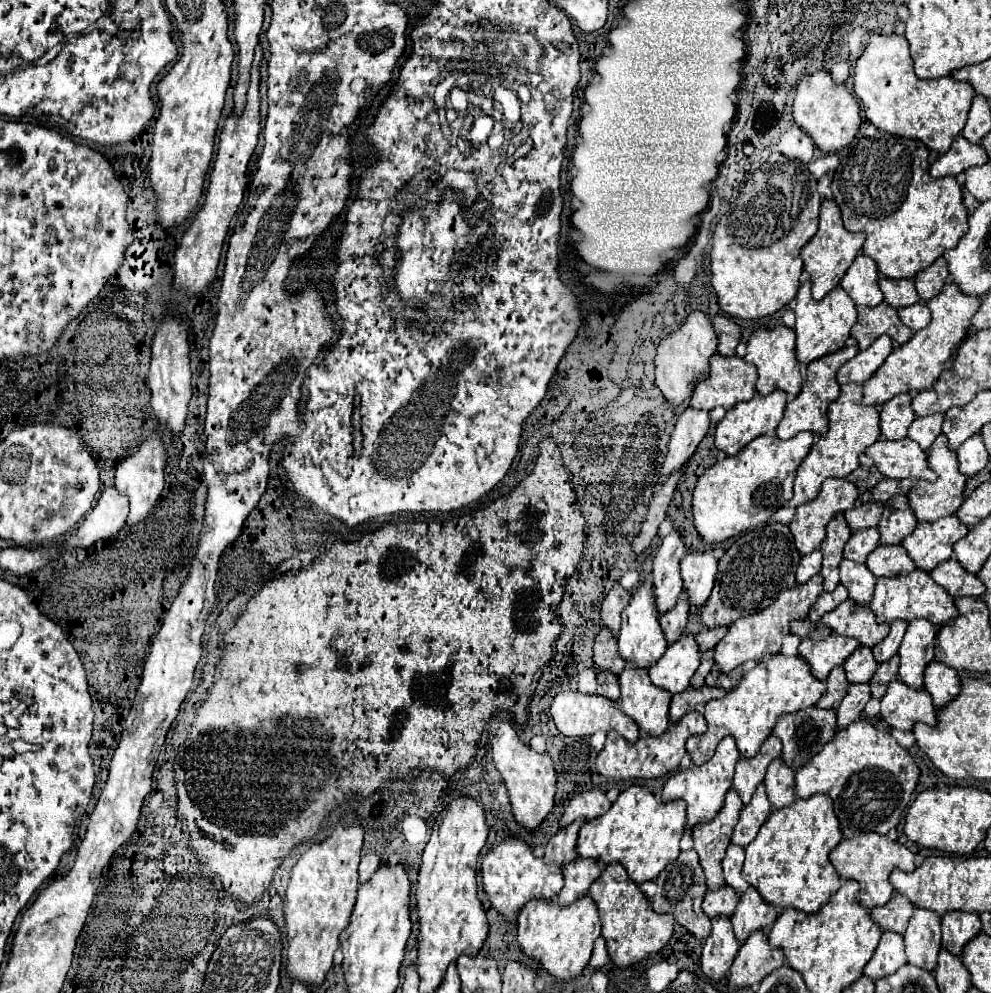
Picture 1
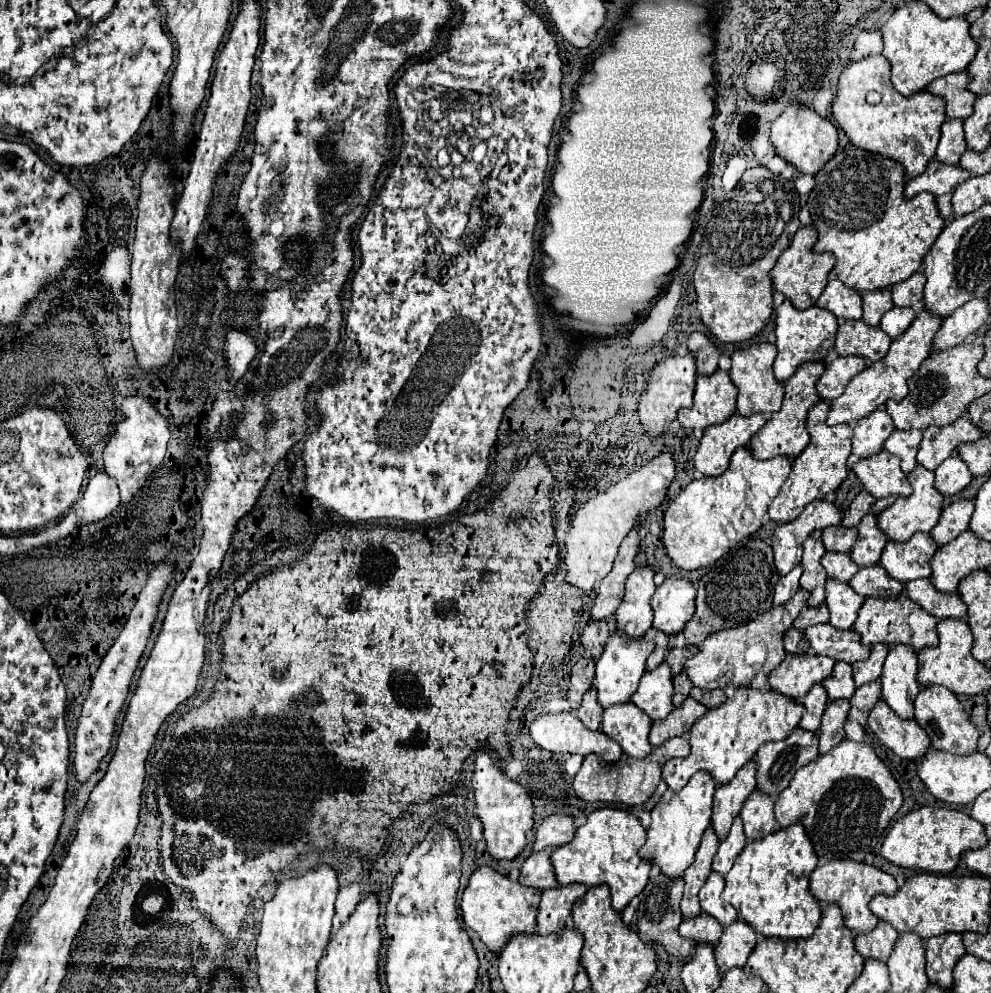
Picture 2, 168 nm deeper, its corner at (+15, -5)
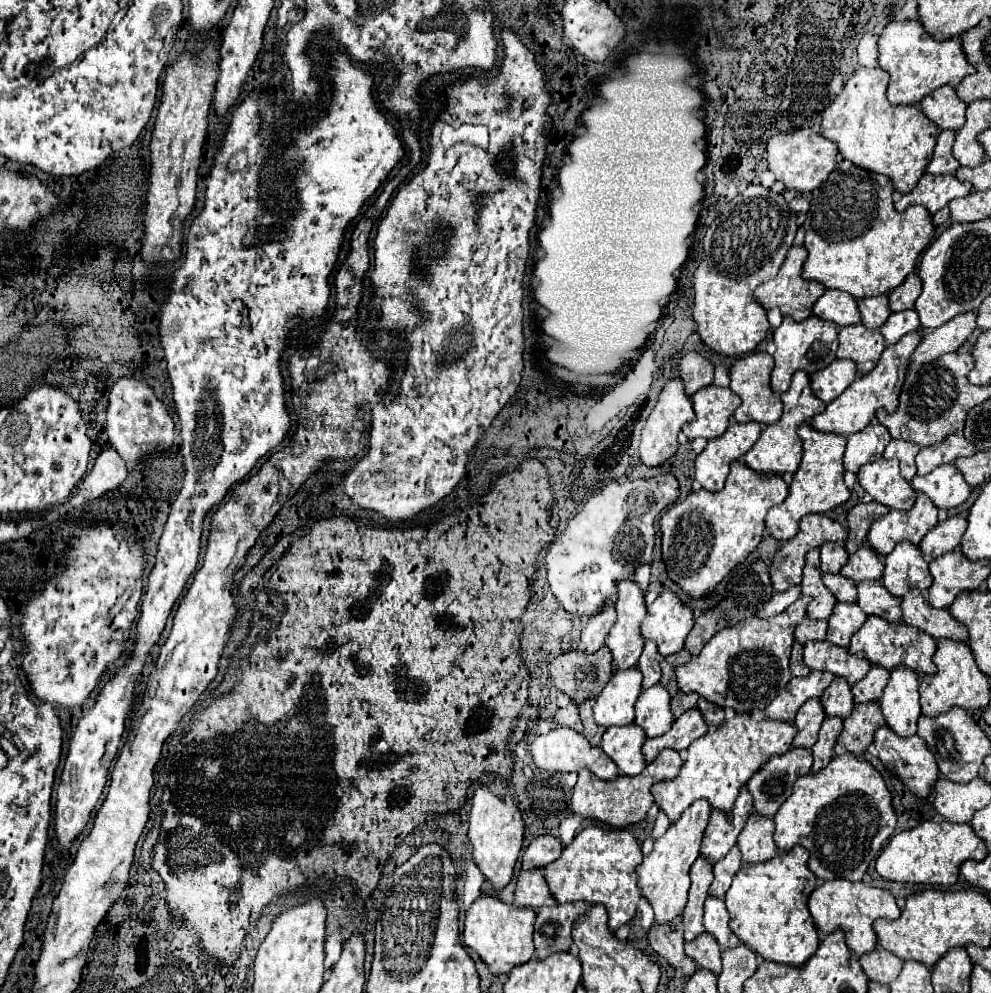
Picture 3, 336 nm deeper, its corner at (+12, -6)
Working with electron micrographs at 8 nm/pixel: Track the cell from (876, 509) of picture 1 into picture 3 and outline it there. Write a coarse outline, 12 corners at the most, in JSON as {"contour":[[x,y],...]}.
{"contour":[[823,543],[821,571],[839,573],[849,553],[841,543]]}

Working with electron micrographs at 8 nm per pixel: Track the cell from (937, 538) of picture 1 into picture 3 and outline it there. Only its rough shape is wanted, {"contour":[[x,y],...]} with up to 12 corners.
{"contour":[[901,541],[881,583],[897,597],[933,583],[925,555]]}

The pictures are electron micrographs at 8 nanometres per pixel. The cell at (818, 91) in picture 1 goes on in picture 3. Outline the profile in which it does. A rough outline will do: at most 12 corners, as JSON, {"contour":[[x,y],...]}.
{"contour":[[811,127],[775,133],[769,169],[809,193],[837,167],[837,145]]}

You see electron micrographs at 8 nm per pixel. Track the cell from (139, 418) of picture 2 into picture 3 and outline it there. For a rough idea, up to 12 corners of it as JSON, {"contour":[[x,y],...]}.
{"contour":[[119,379],[107,435],[133,471],[175,425],[153,389]]}

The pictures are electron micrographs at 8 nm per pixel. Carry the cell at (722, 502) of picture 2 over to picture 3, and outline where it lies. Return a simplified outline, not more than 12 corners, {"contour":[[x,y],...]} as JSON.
{"contour":[[731,463],[659,519],[669,577],[703,597],[763,537],[783,475]]}

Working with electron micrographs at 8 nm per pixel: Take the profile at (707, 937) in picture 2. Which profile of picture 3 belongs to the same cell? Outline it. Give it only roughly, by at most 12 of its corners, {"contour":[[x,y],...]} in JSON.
{"contour":[[711,933],[687,941],[685,953],[717,975],[721,947]]}

